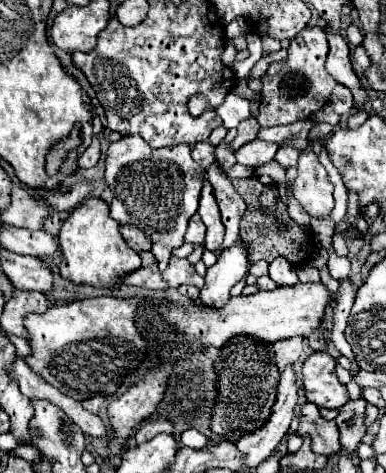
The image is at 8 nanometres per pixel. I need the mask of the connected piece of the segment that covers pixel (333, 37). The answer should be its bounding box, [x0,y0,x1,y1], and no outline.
[326,27,368,105]

